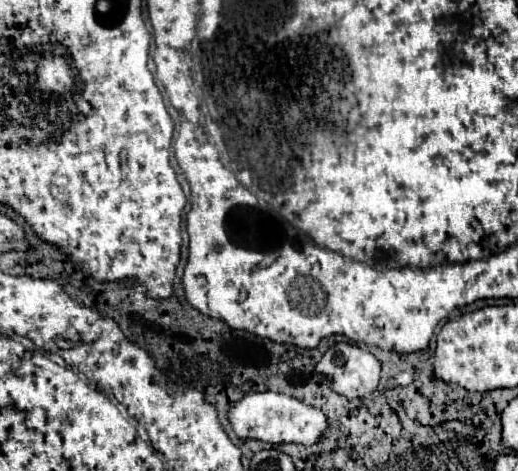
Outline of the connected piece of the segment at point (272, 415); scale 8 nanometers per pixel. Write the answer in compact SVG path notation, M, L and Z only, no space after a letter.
M264 391L264 393L248 393L242 401L238 401L230 409L230 423L238 437L250 437L260 439L266 443L302 443L302 445L314 445L320 441L320 437L328 431L326 415L306 405L290 395Z

